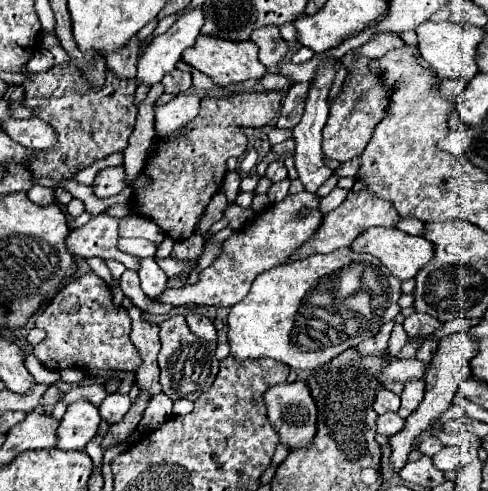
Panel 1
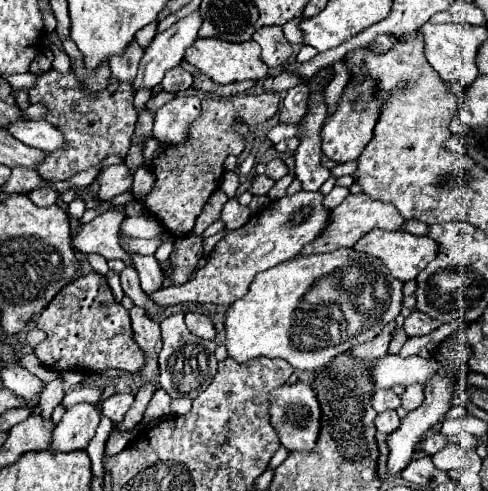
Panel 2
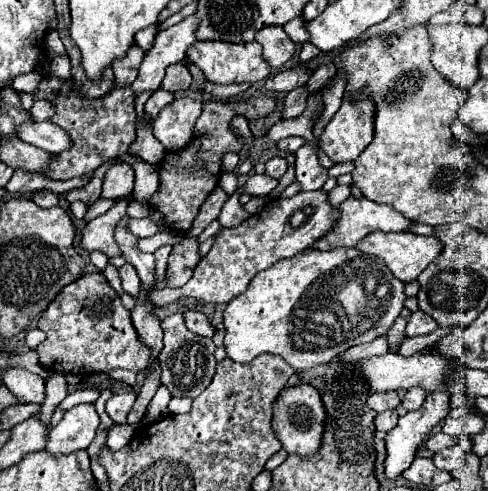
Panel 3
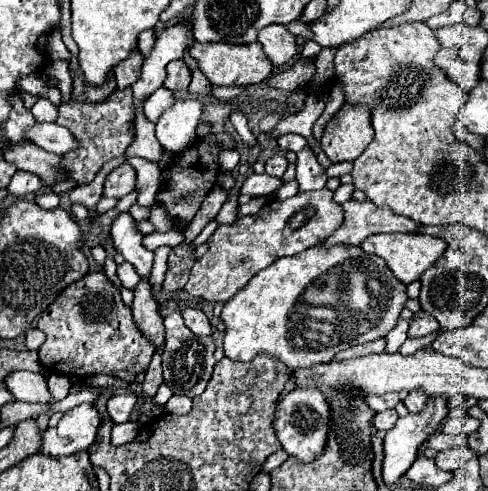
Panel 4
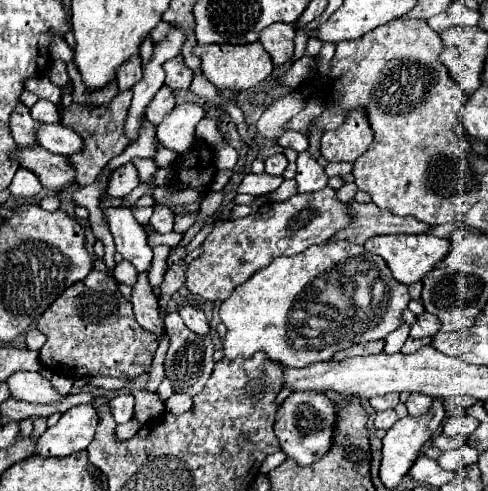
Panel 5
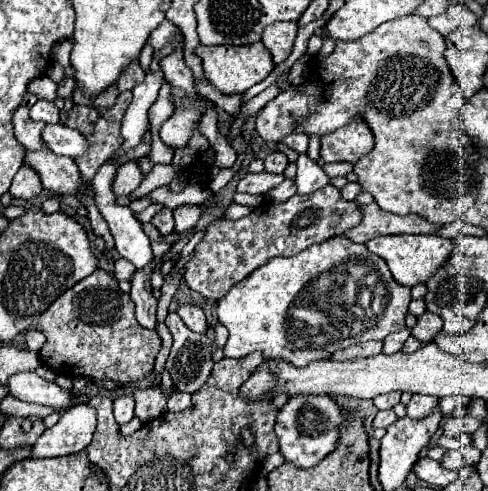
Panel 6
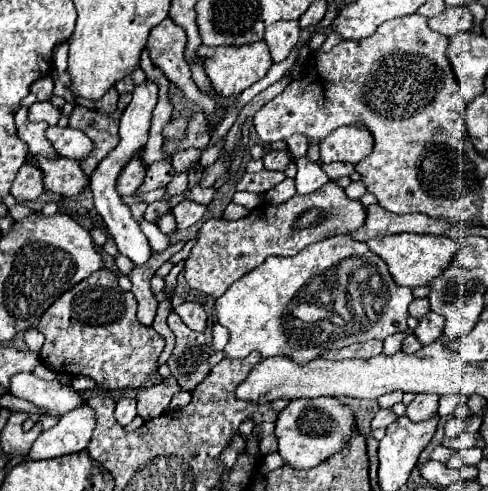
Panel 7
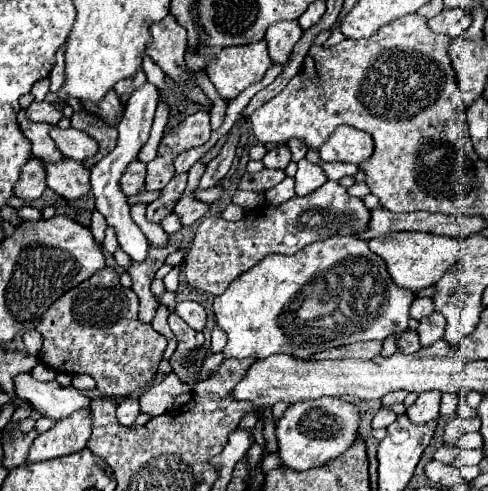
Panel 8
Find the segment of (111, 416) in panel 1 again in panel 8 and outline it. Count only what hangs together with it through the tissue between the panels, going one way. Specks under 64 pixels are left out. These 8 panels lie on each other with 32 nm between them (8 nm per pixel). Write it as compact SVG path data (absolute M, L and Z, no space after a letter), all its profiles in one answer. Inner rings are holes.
M124 398L116 408L116 418L124 426L132 426L132 422L136 420L138 414L140 414L140 408L138 408L136 398Z

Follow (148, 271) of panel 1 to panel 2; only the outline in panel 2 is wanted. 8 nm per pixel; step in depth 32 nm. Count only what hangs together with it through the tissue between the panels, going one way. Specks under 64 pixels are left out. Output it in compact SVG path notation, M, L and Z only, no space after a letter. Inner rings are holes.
M132 254L132 260L136 264L136 270L140 274L140 282L142 282L142 290L146 294L152 294L152 292L158 292L162 288L162 282L164 282L164 272L160 270L158 262L154 256L138 256L138 254Z

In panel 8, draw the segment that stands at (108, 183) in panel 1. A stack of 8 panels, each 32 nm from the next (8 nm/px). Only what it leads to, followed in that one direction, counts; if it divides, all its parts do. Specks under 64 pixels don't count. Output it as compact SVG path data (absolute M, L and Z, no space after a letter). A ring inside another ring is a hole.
M132 160L124 176L120 178L120 188L124 188L126 196L134 196L144 188L144 178L146 178L146 164L140 160Z

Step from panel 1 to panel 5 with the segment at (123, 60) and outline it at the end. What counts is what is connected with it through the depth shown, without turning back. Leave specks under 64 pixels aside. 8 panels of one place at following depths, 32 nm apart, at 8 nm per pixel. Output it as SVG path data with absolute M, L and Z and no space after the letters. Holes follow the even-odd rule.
M136 56L130 58L116 70L116 78L120 90L130 90L138 80L142 80L142 62Z

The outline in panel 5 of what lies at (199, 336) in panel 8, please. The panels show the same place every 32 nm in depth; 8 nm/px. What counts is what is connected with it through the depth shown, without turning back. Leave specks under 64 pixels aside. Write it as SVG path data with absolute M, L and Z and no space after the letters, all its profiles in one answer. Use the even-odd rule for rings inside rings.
M172 312L164 318L164 328L166 328L166 334L170 338L170 346L168 346L168 352L164 358L164 372L172 380L174 392L188 394L188 396L200 394L204 390L210 374L212 374L212 368L214 368L214 358L212 358L214 344L212 344L212 340L208 336L200 336L200 334L190 332L186 328L186 324L182 322L178 312Z

